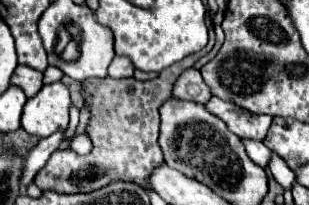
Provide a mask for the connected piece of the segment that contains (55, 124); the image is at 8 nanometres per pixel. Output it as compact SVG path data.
M60 81L44 85L26 101L22 111L22 127L36 137L48 137L54 131L68 127L68 109L68 89Z

